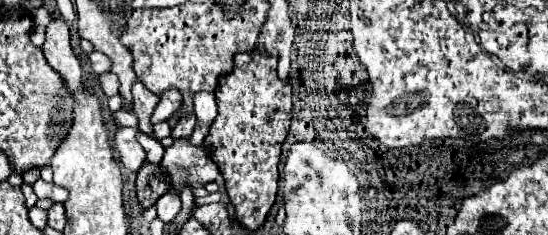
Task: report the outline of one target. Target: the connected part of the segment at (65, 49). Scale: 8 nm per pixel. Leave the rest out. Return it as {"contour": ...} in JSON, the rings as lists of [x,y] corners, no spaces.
{"contour":[[[53,19],[47,27],[47,39],[43,45],[47,63],[61,75],[69,93],[75,93],[81,85],[81,63],[71,49],[69,27],[63,19]]]}

